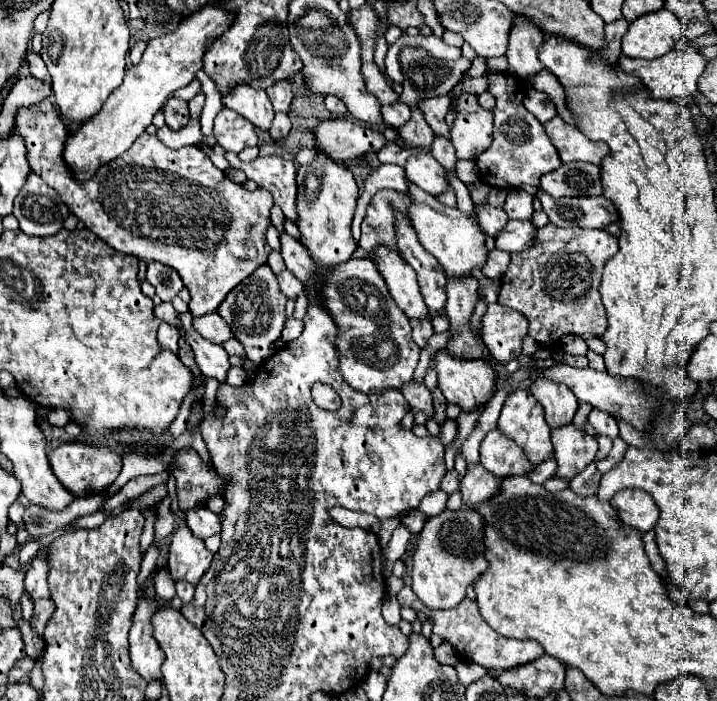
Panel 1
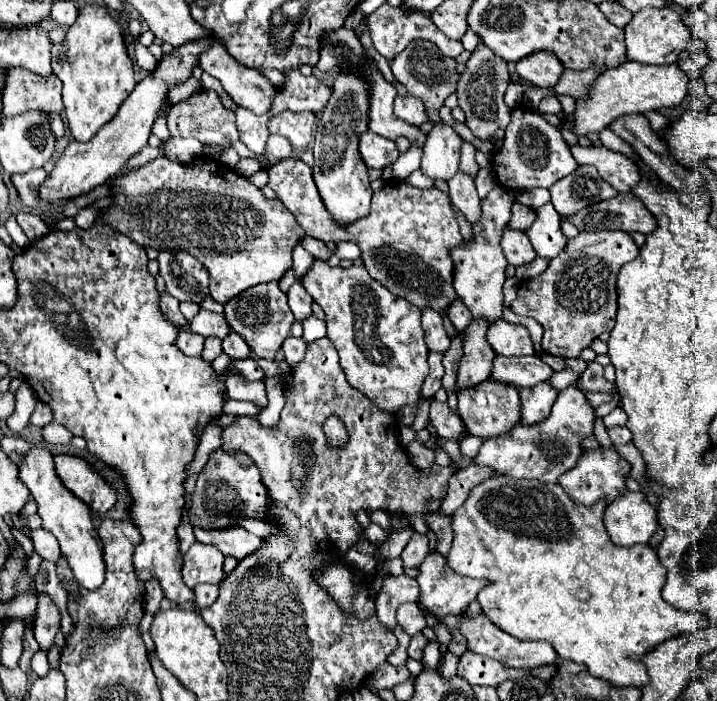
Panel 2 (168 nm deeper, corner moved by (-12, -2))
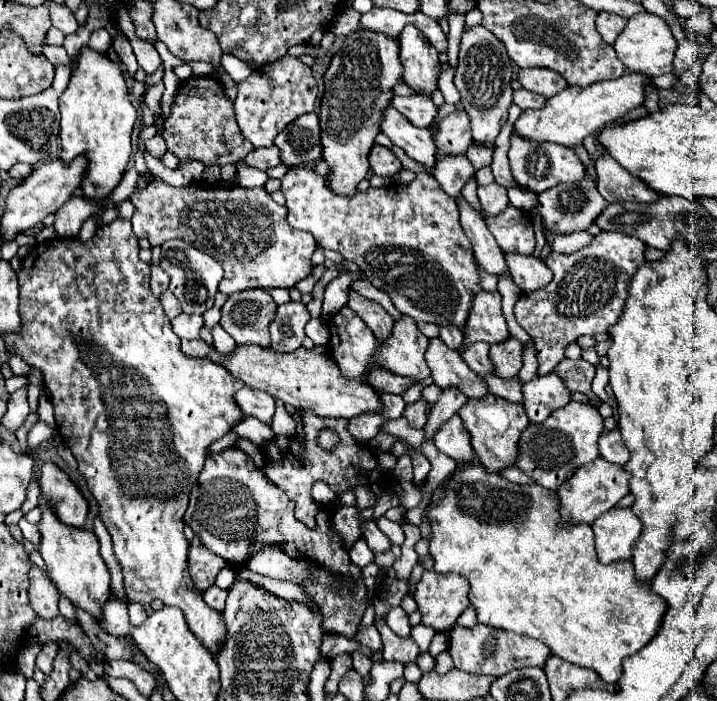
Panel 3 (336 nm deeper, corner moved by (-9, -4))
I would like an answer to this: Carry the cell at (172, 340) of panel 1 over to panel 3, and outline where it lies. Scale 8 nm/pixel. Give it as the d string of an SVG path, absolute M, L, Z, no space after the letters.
M193 339L193 341L181 341L181 351L187 357L199 357L209 359L221 367L225 367L233 377L241 379L251 389L259 389L269 393L275 399L281 399L285 405L291 405L301 411L313 411L319 417L341 417L341 419L353 419L361 413L381 413L383 403L381 397L373 387L367 383L361 383L357 379L345 379L333 359L333 353L329 347L315 347L305 349L299 347L293 353L277 353L271 347L259 347L255 343L237 345L233 353L221 355L213 345Z

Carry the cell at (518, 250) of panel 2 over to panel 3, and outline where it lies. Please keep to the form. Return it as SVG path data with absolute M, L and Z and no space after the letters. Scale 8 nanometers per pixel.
M505 255L505 261L511 271L513 283L521 291L543 289L553 279L553 271L543 261L531 255Z

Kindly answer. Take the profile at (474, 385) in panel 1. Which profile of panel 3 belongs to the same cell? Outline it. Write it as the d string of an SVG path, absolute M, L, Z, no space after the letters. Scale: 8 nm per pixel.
M487 395L485 399L469 399L461 411L459 417L463 419L467 431L471 433L471 445L479 459L479 463L485 467L487 473L501 473L507 467L513 467L517 461L517 441L521 433L527 429L529 419L525 415L525 409L517 403L509 403L501 397Z

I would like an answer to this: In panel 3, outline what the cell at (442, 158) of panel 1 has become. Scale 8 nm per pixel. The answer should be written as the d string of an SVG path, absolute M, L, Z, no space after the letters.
M461 199L461 203L457 205L461 213L461 227L473 245L473 253L479 267L495 277L509 275L505 255L501 247L497 247L497 241L493 239L491 231L485 227L485 223L481 223L481 215L477 215L477 211L473 211L465 199Z

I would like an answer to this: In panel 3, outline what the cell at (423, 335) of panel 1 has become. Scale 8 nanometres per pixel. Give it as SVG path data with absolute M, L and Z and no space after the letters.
M421 397L417 403L413 403L413 405L409 405L407 409L405 409L405 417L407 417L407 421L409 421L409 425L413 427L413 429L423 429L423 425L425 425L425 421L427 421L427 415L425 415L425 409L427 409L427 401Z

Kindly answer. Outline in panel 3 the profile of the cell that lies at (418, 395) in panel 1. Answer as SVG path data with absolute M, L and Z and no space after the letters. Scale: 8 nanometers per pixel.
M459 415L449 419L449 423L445 423L441 431L437 431L437 435L433 437L433 443L437 445L439 451L453 457L457 463L471 463L475 459L469 431L463 427L463 421Z

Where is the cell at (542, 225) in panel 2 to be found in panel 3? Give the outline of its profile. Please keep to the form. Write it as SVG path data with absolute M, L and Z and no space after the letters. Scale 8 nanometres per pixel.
M545 231L545 239L551 243L553 251L575 253L581 247L587 247L593 241L593 235L589 231L579 231L565 235L549 235L549 231Z

